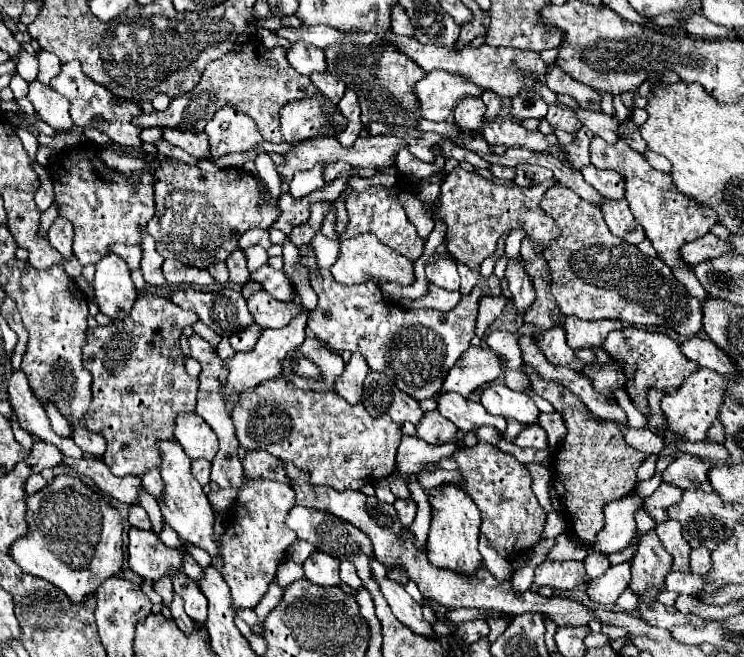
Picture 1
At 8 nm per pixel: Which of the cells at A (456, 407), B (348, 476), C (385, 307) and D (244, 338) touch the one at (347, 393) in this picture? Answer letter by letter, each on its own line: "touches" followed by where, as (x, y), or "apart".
A: apart
B: touches (344, 400)
C: touches (364, 357)
D: apart

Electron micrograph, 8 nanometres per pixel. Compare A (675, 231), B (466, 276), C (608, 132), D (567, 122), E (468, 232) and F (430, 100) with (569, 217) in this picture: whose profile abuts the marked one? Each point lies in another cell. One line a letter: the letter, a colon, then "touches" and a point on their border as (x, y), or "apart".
A: touches (664, 262)
B: apart
C: apart
D: apart
E: touches (550, 216)
F: apart

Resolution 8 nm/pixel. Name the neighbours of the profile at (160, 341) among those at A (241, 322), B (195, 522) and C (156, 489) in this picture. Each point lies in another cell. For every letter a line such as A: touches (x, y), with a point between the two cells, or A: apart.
A: touches (184, 308)
B: touches (159, 450)
C: touches (150, 470)

